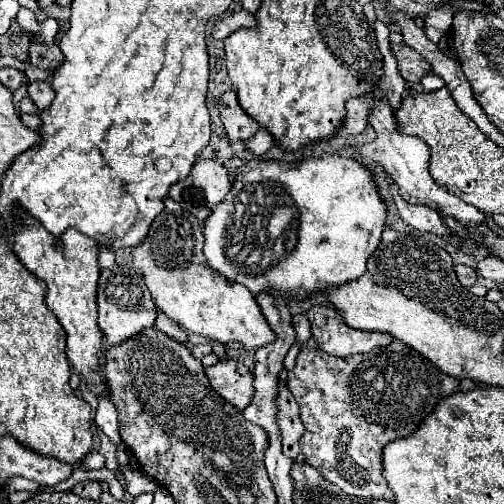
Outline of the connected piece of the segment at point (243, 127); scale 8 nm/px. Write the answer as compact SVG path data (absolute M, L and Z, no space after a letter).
M228 88L220 98L218 98L218 110L220 110L220 120L226 128L226 134L230 138L230 142L238 142L238 140L246 140L250 136L256 134L256 130L260 128L238 104L236 100L236 92L234 88Z

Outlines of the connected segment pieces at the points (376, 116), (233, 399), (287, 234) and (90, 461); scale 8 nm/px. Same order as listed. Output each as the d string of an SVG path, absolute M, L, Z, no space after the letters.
M374 98L374 108L370 112L370 124L376 130L376 140L370 144L357 147L360 156L364 160L370 162L378 162L380 166L386 168L386 172L392 176L392 180L396 182L400 196L410 202L410 204L424 204L432 210L436 210L438 214L442 214L444 218L454 218L460 226L468 228L472 224L484 224L486 222L486 214L480 212L478 208L466 204L464 200L458 200L458 196L446 192L444 186L438 186L434 182L434 178L430 176L428 164L430 164L430 148L424 144L424 140L420 140L418 136L404 136L402 132L398 132L398 124L396 118L388 106L386 98Z
M220 360L206 368L212 388L230 404L244 410L252 400L252 374L236 360Z
M320 156L320 158L306 158L301 161L300 165L290 166L290 164L282 164L282 162L266 162L266 160L250 160L236 176L232 182L232 190L228 192L226 200L222 204L218 204L214 208L214 212L208 216L208 220L204 222L204 254L208 258L208 266L218 270L222 276L226 276L232 282L240 282L244 284L248 290L252 290L252 294L258 294L262 290L270 290L270 292L278 292L284 298L306 298L312 292L320 292L326 288L334 288L340 284L346 284L358 276L362 276L366 272L366 260L370 258L370 254L376 250L380 236L386 228L386 204L382 200L382 196L378 194L378 186L374 182L374 176L370 172L368 166L364 166L362 162L354 160L354 158L342 158L342 156Z
M90 452L86 454L86 460L82 460L82 470L98 470L98 468L104 468L104 462L106 458L100 454L100 452Z

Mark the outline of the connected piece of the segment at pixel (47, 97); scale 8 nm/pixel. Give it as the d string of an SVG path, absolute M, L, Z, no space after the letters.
M32 82L28 84L28 96L34 100L38 110L46 110L54 100L54 90L48 82Z

